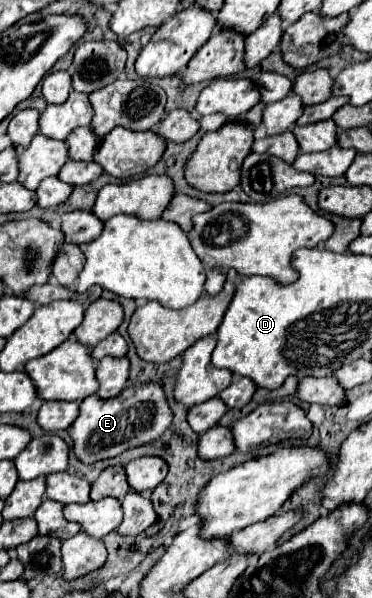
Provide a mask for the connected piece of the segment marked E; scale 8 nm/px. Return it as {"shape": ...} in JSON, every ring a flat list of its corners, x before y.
{"shape":[[161,382,129,384,119,396,101,402,95,394,79,404,79,416,71,424,75,454,85,464,95,464,105,458,123,454,125,450,149,444,169,430,173,424,173,410,167,404]]}

